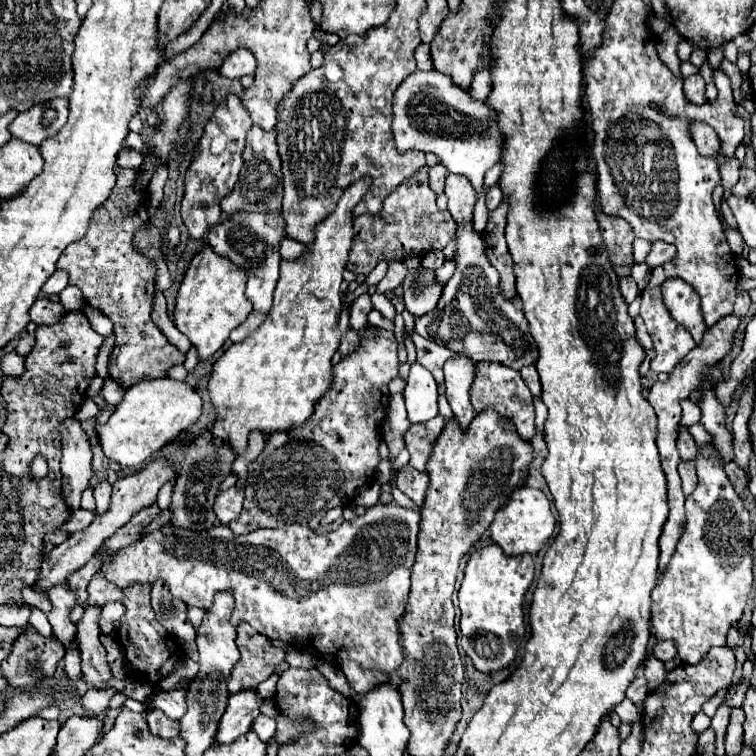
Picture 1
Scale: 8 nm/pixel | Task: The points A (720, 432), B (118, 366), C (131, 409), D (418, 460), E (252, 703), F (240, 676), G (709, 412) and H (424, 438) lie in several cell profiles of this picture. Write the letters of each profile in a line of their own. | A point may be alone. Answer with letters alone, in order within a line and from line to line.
A G
B
C
D H
E
F

